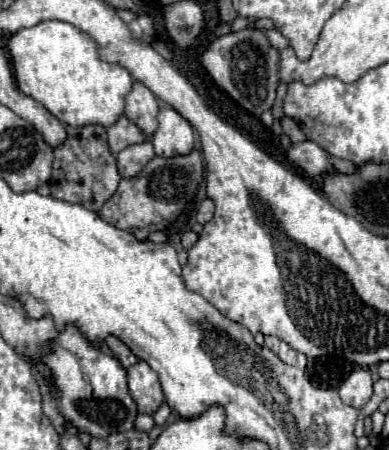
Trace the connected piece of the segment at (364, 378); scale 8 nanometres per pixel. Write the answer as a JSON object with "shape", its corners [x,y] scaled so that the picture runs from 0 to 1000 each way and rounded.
{"shape":[[[913,820],[871,860],[871,878],[882,887],[882,896],[928,909],[949,882],[959,873],[959,847],[954,847],[954,829],[938,820]]]}

